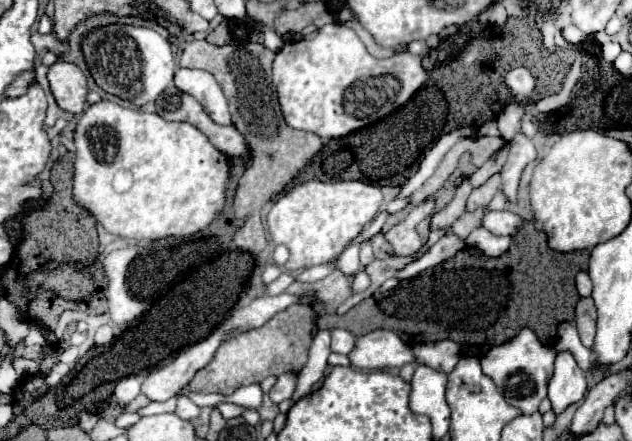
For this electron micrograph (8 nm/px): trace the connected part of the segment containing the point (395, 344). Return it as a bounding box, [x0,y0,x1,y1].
[347,330,415,370]

